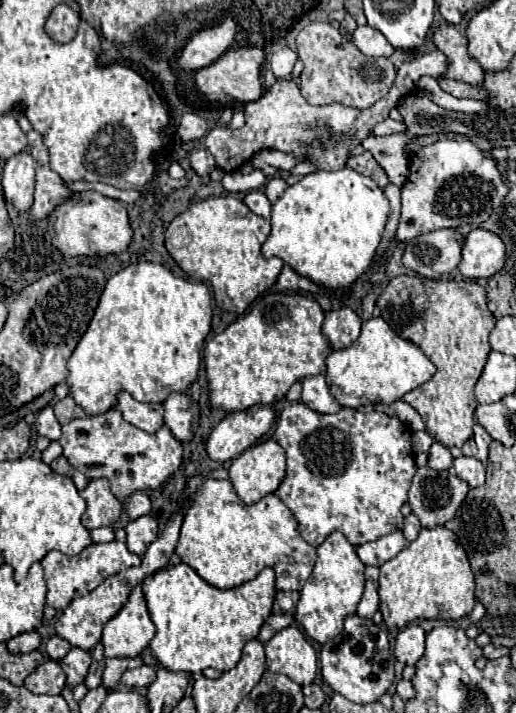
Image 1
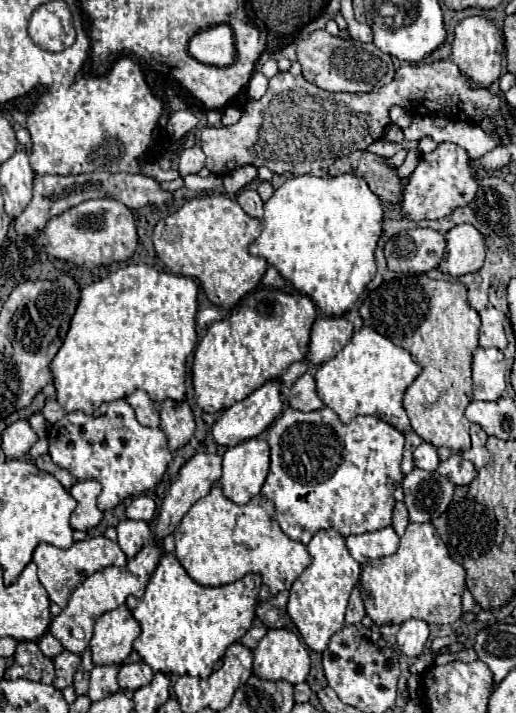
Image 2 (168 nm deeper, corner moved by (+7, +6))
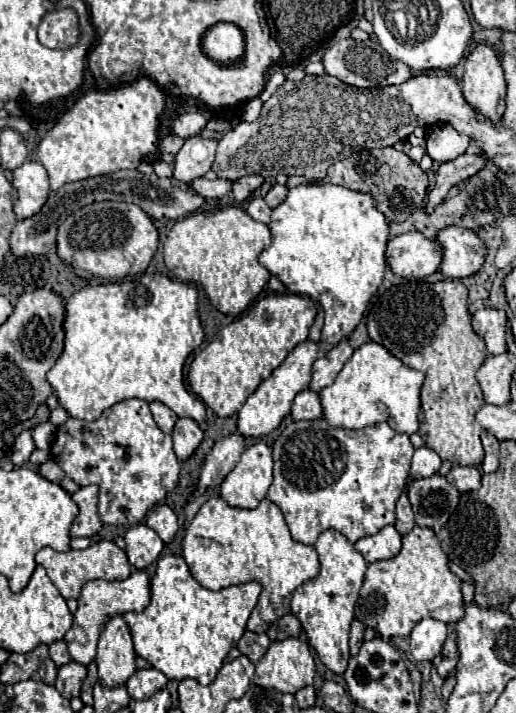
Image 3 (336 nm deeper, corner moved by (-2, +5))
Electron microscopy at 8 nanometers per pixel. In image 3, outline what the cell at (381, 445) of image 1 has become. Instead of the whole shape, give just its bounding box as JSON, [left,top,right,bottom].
[267,418,415,544]

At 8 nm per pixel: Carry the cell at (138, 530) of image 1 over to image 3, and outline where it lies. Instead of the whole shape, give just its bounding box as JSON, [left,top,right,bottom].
[125,524,163,568]

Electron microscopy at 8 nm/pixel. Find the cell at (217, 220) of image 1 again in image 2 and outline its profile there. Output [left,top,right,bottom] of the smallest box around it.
[152,195,268,309]

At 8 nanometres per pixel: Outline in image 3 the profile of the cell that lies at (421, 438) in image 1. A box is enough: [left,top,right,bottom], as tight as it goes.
[319,340,425,434]

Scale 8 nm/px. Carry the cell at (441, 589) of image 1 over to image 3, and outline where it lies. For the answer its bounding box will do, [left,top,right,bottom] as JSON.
[355,526,465,638]

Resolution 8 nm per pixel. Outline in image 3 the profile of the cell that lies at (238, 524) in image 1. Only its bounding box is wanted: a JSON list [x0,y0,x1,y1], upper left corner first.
[181,494,319,632]

